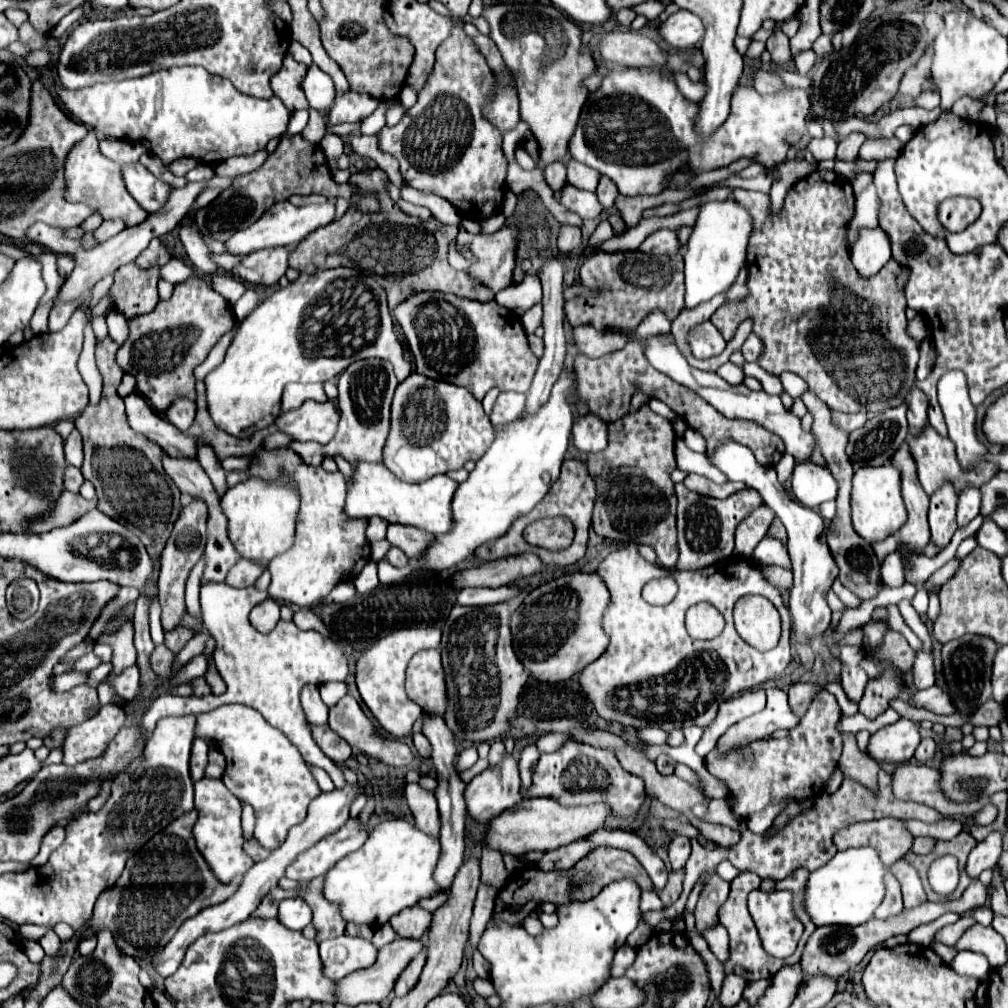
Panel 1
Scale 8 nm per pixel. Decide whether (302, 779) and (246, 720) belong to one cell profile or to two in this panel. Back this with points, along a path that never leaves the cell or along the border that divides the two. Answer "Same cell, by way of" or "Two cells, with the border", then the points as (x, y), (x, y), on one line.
Same cell, by way of (289, 763)

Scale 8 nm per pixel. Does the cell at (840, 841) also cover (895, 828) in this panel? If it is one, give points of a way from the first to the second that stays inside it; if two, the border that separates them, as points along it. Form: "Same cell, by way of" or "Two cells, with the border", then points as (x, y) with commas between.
Same cell, by way of (868, 829)

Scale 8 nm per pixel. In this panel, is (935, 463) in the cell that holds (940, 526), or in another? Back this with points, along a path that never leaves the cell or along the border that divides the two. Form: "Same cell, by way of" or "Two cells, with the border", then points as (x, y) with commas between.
Two cells, with the border (930, 496), (946, 480), (952, 481), (954, 483), (956, 492), (958, 492)

